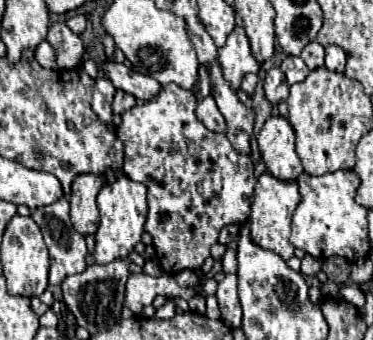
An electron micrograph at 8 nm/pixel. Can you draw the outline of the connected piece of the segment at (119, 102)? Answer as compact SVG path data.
M116 91L114 103L112 103L112 111L114 111L114 113L122 115L124 111L132 109L134 105L136 105L136 97L134 97L134 95L130 95L130 93L126 93L126 91Z

